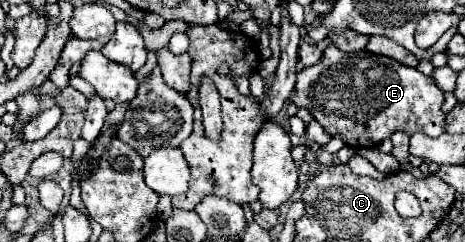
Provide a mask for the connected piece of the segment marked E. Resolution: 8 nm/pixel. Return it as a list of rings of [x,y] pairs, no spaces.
[[[328,45],[324,49],[322,59],[316,65],[304,67],[298,73],[294,103],[298,107],[306,107],[330,137],[338,137],[348,147],[356,149],[374,147],[384,139],[388,139],[394,131],[406,131],[408,135],[422,131],[430,137],[436,137],[444,133],[444,123],[446,123],[446,113],[442,111],[444,91],[432,81],[432,77],[420,73],[416,67],[404,67],[396,61],[380,63],[378,57],[372,57],[366,51],[344,53],[336,45]]]

